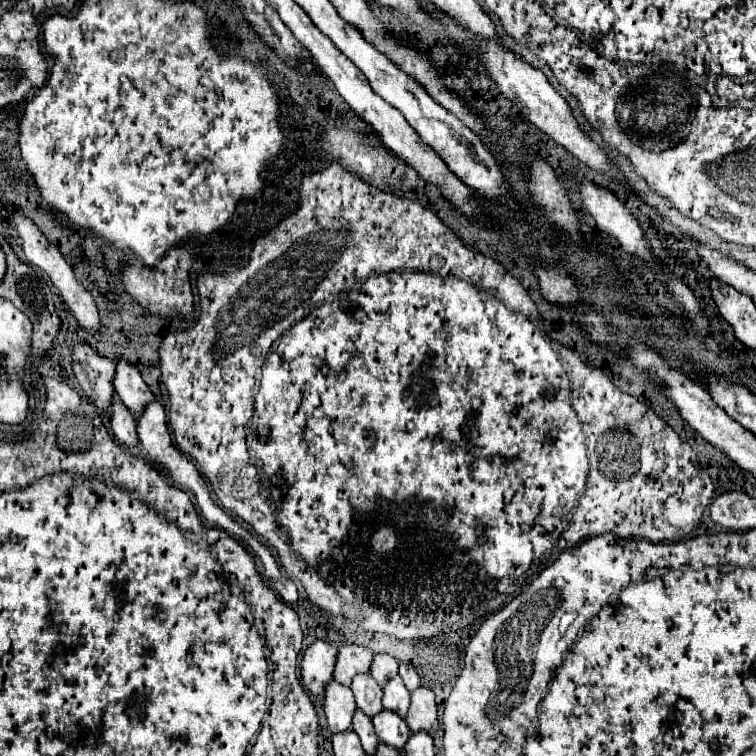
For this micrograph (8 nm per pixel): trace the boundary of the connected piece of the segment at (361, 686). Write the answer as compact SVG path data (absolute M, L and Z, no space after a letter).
M370 673L356 675L350 689L354 691L356 705L360 705L360 709L368 717L374 717L376 713L382 711L382 687L374 681Z

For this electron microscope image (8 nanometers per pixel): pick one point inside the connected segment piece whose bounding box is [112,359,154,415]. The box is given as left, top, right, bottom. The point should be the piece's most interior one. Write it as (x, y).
(130, 387)

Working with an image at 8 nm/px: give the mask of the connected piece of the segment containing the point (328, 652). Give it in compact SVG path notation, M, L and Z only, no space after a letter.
M316 639L302 657L300 673L302 681L308 687L310 693L322 697L324 695L324 685L332 679L334 663L336 663L336 647L328 641Z

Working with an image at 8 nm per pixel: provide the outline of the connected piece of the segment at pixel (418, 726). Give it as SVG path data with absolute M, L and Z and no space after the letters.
M418 687L416 691L412 691L412 701L404 719L412 733L428 731L430 735L434 735L438 731L434 691L428 687Z

